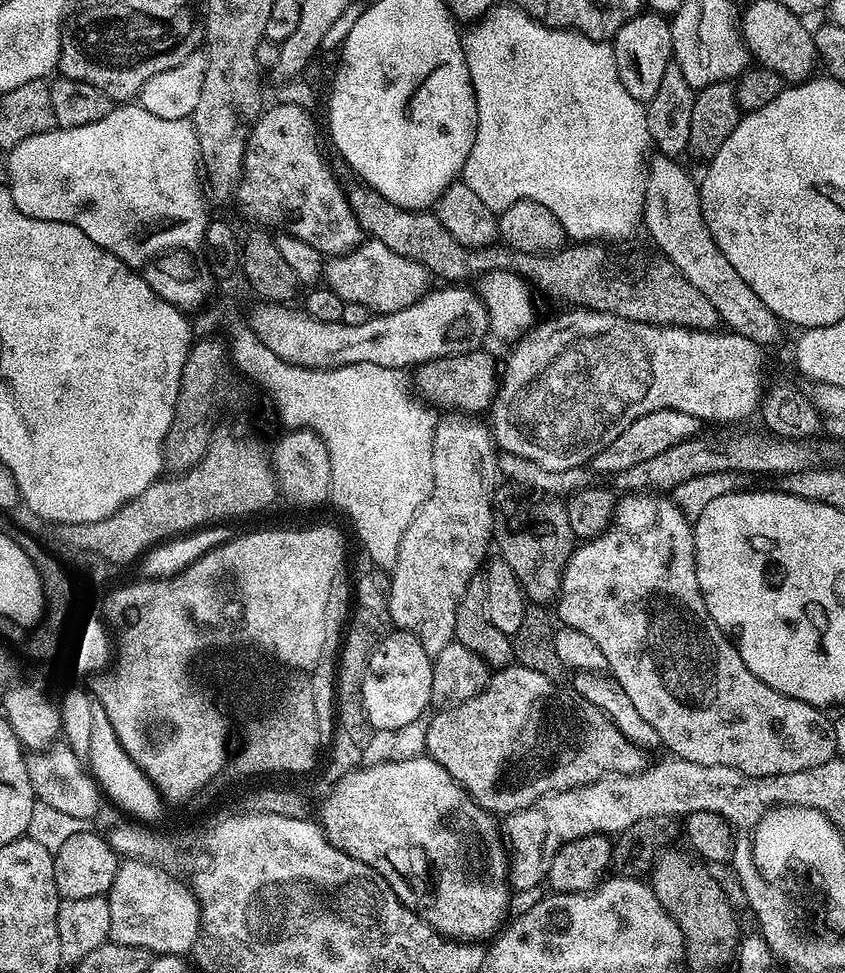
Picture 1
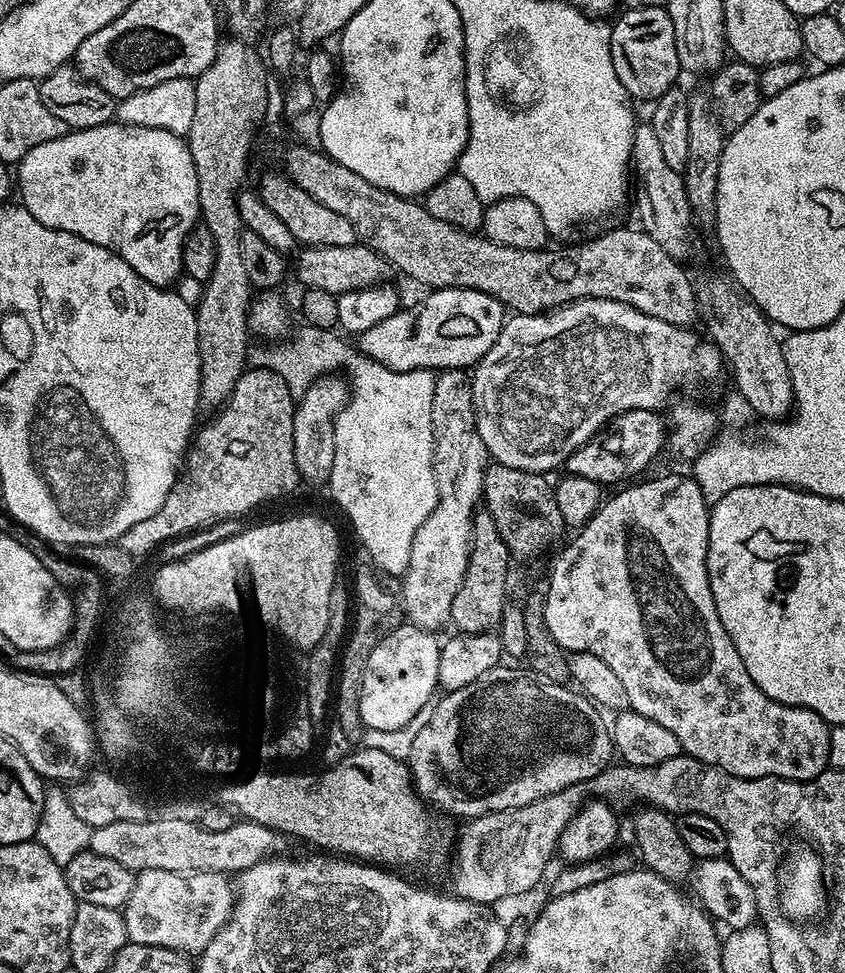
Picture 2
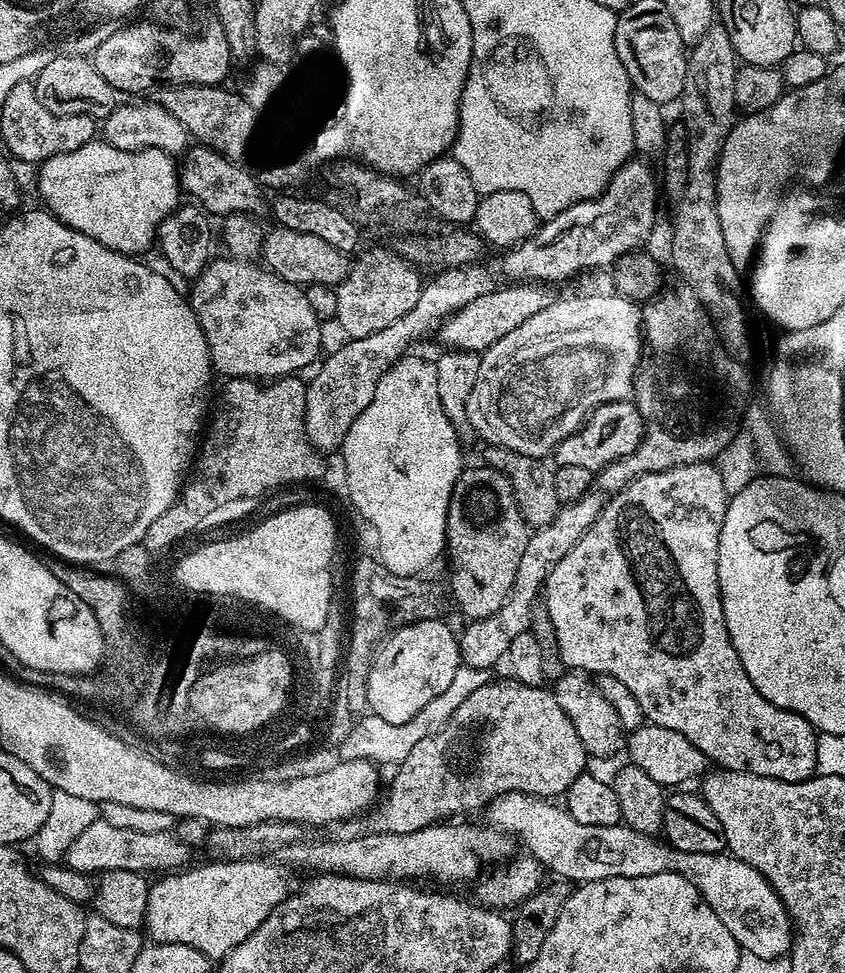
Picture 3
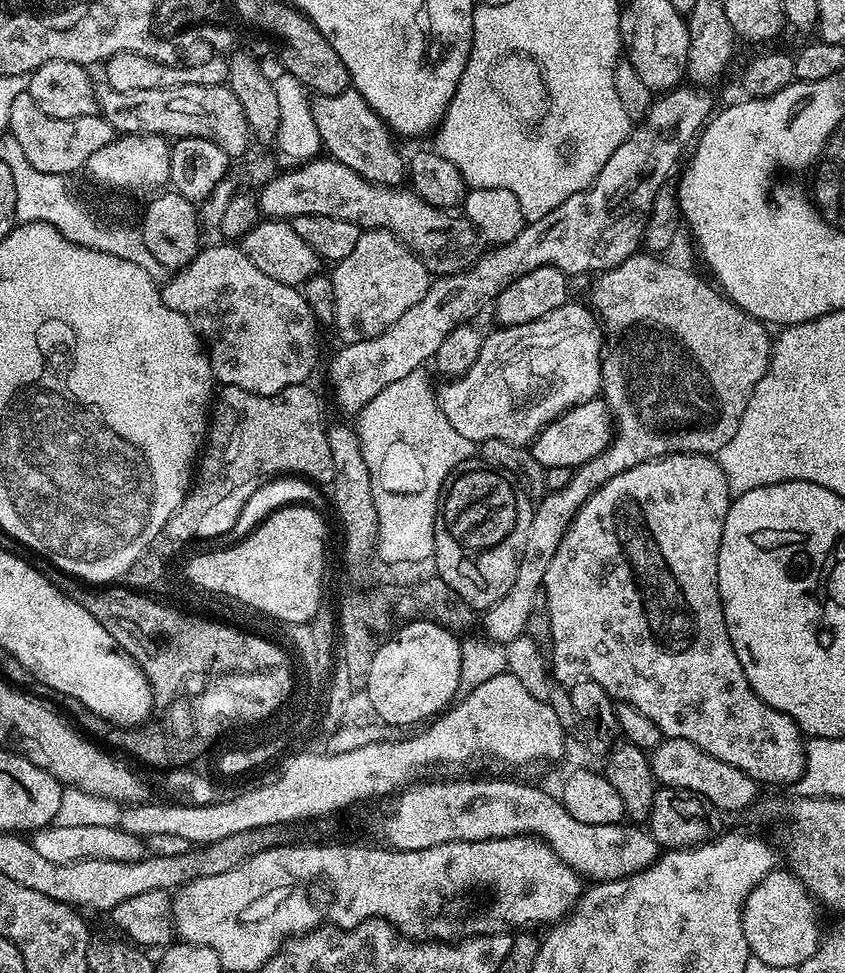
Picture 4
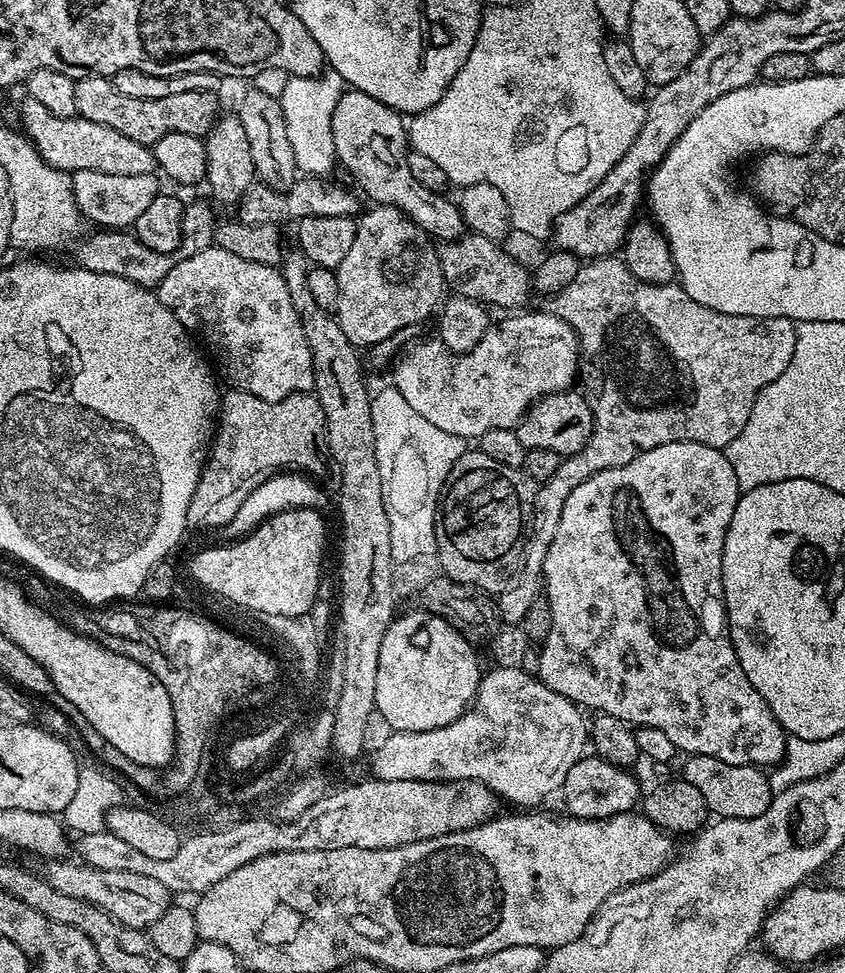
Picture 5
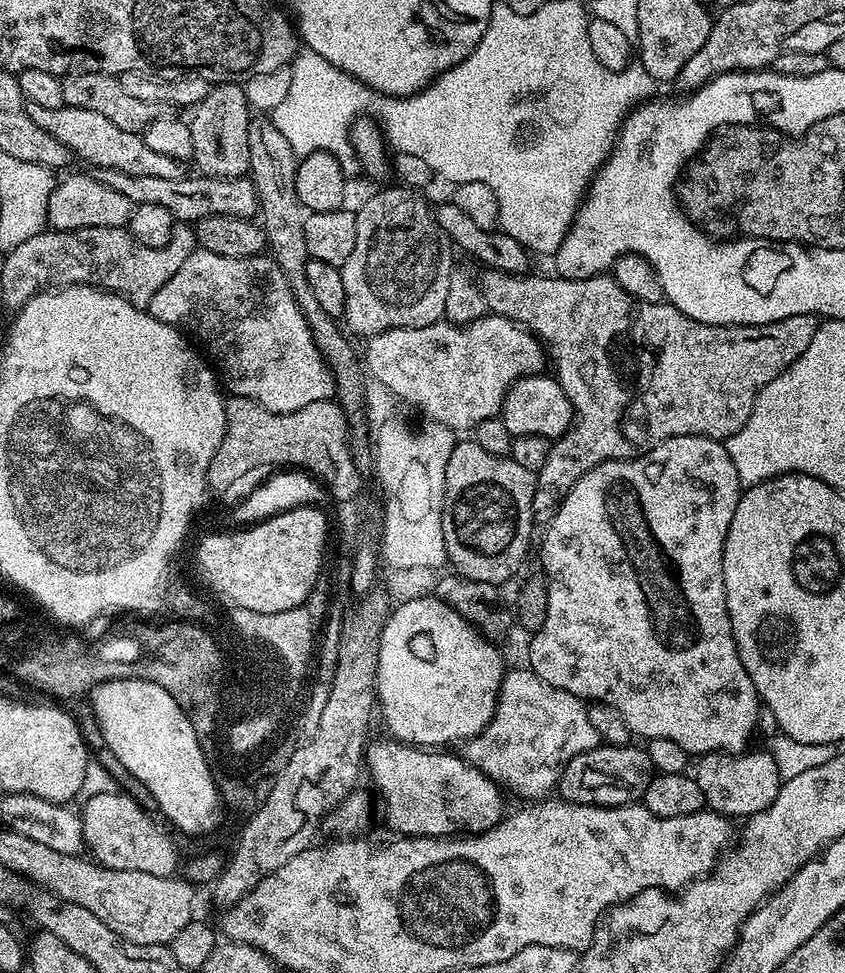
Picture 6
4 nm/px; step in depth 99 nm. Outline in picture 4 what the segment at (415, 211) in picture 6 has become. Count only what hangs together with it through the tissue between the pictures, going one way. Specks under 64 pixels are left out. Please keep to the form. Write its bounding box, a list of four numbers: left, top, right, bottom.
[333,228,430,344]

